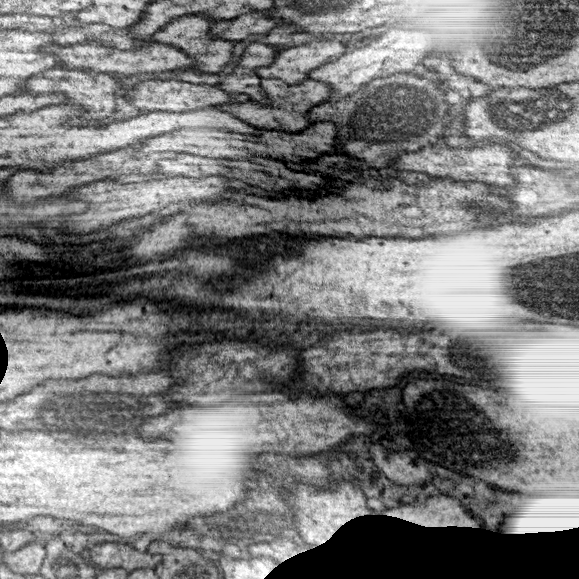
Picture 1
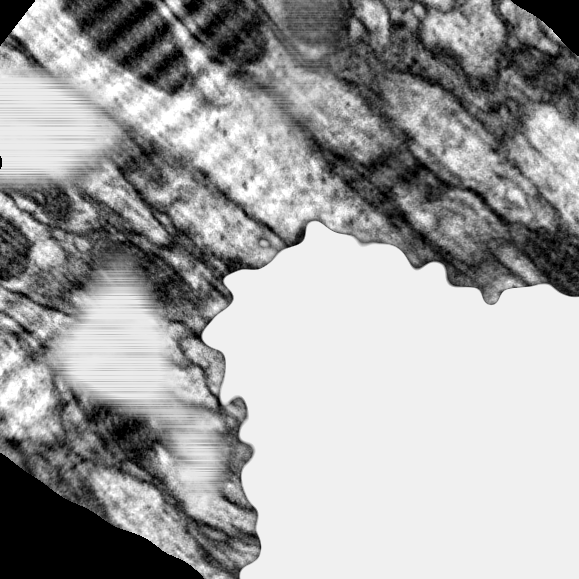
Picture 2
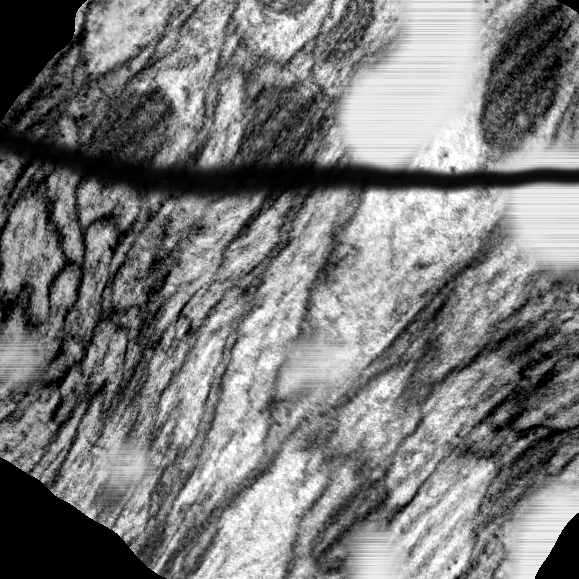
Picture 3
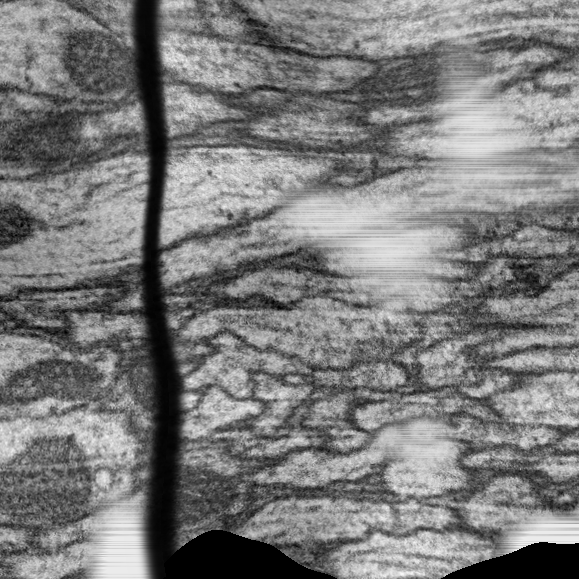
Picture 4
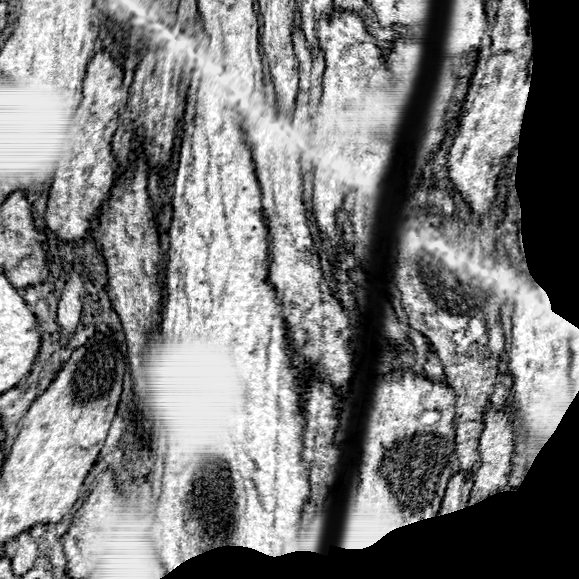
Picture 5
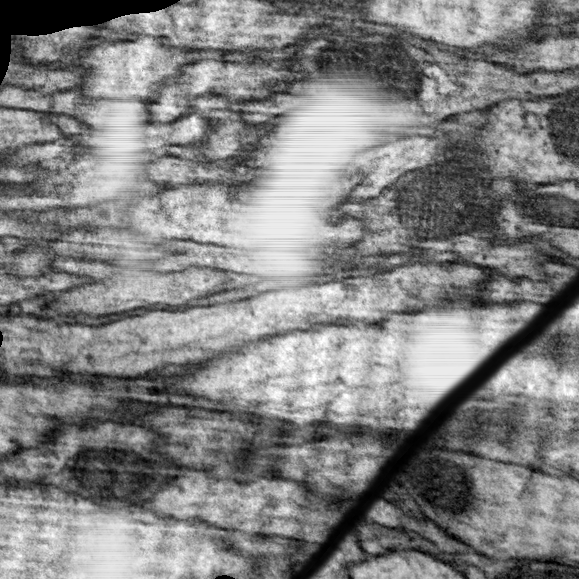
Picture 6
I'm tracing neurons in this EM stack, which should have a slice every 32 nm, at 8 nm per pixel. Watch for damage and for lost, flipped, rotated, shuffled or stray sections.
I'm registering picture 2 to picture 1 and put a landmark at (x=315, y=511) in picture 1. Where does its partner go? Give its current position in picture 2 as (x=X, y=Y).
(x=473, y=42)

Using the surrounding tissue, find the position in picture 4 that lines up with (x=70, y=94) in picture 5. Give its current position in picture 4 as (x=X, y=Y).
(x=329, y=44)

